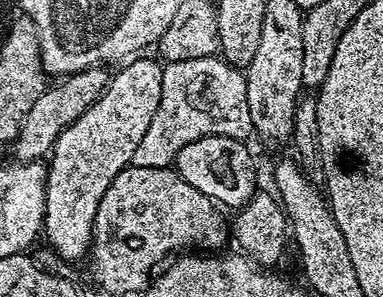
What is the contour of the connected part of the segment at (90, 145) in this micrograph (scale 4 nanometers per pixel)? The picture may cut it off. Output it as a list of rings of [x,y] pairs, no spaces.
[[[144,57],[125,62],[125,67],[109,78],[98,101],[56,138],[51,149],[46,163],[48,184],[42,235],[64,259],[80,259],[89,254],[100,199],[110,189],[110,181],[131,164],[134,151],[158,110],[163,66],[140,58]]]

